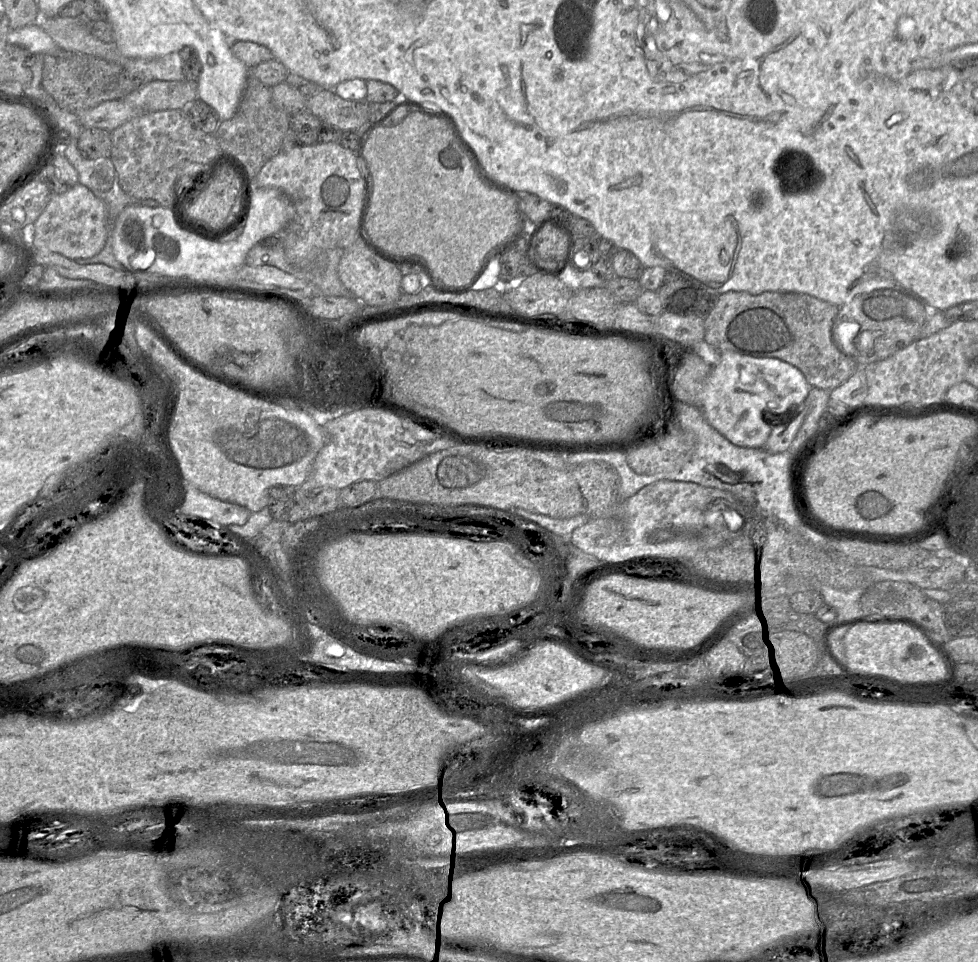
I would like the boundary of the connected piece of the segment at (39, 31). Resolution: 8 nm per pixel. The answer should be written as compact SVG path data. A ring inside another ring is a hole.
M30 24L18 29L11 29L6 41L13 46L21 46L29 53L45 55L61 49L51 36L38 24Z

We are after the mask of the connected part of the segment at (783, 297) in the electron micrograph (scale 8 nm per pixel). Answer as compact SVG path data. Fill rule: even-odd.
M730 291L717 296L714 308L704 318L704 341L720 353L733 351L758 358L778 358L798 368L811 387L831 391L860 368L857 361L843 353L833 339L833 326L839 311L839 306L805 293L767 291L752 295L744 291Z

